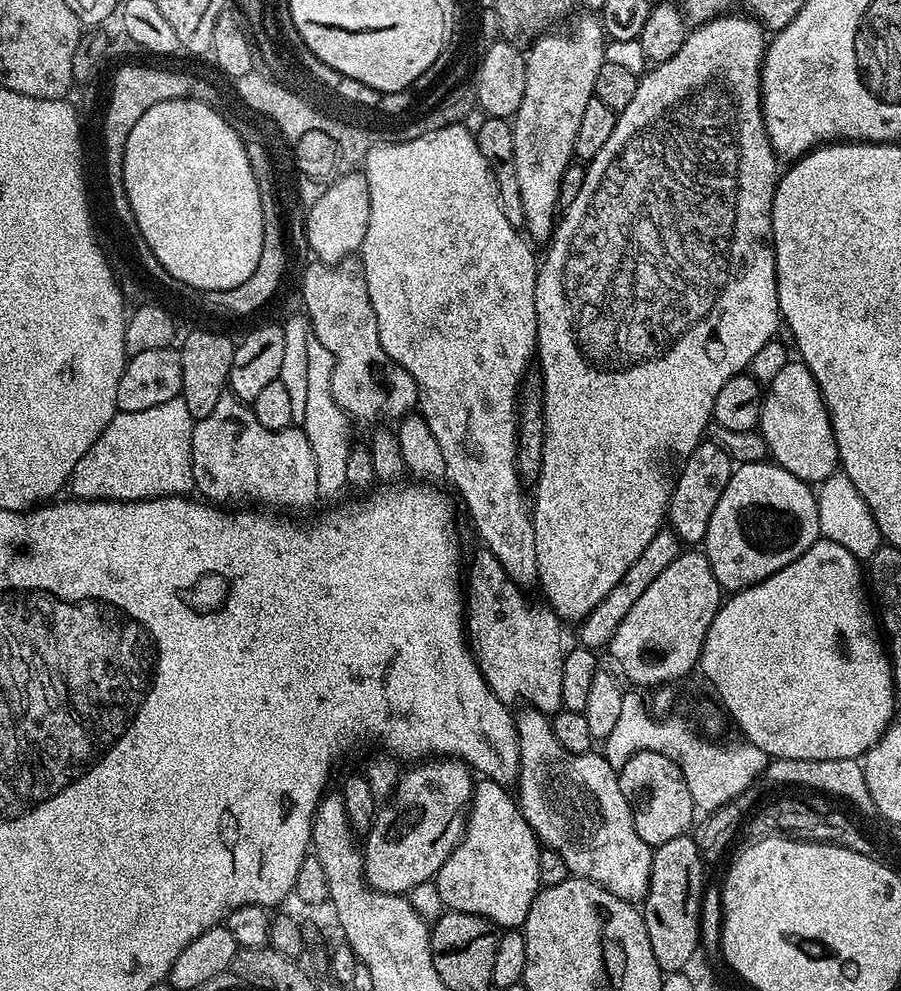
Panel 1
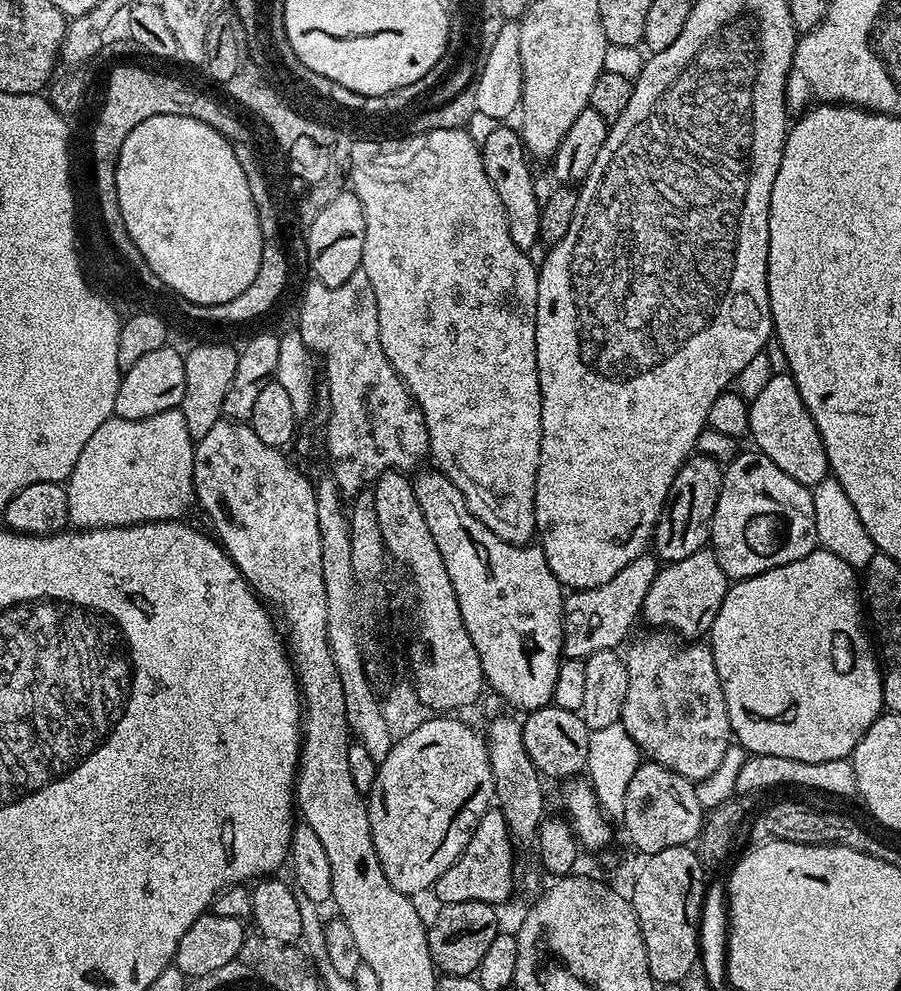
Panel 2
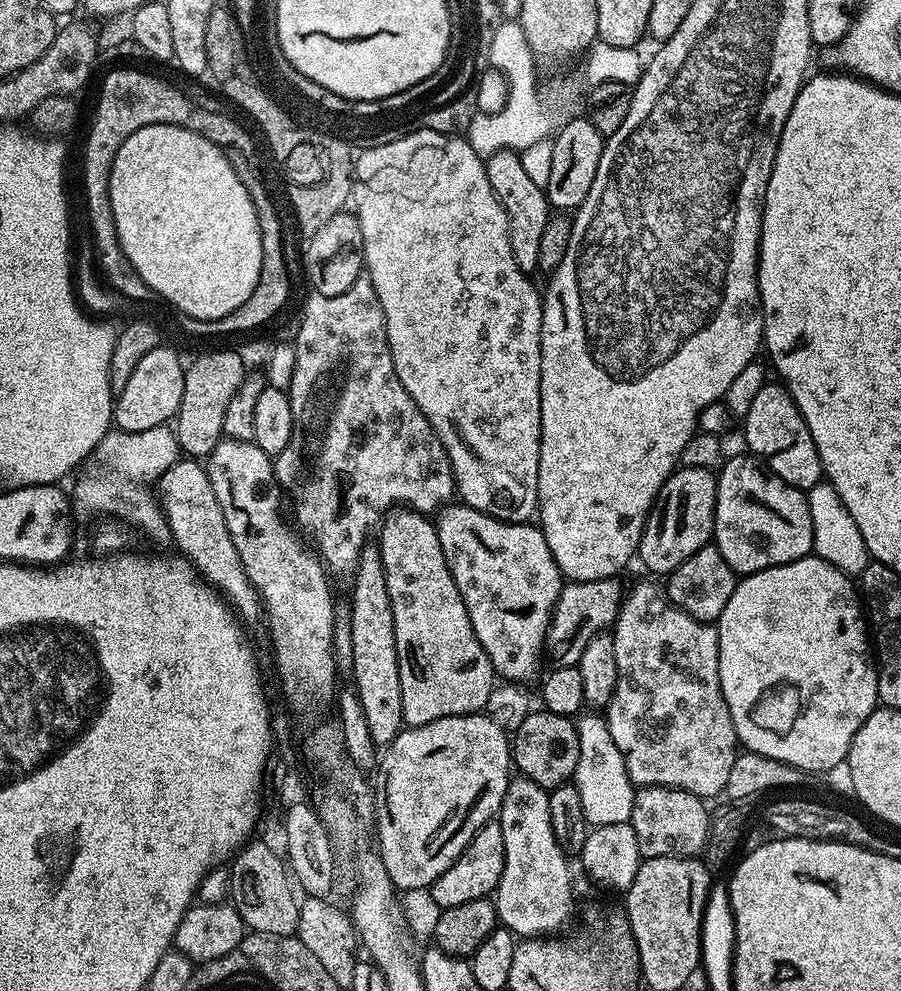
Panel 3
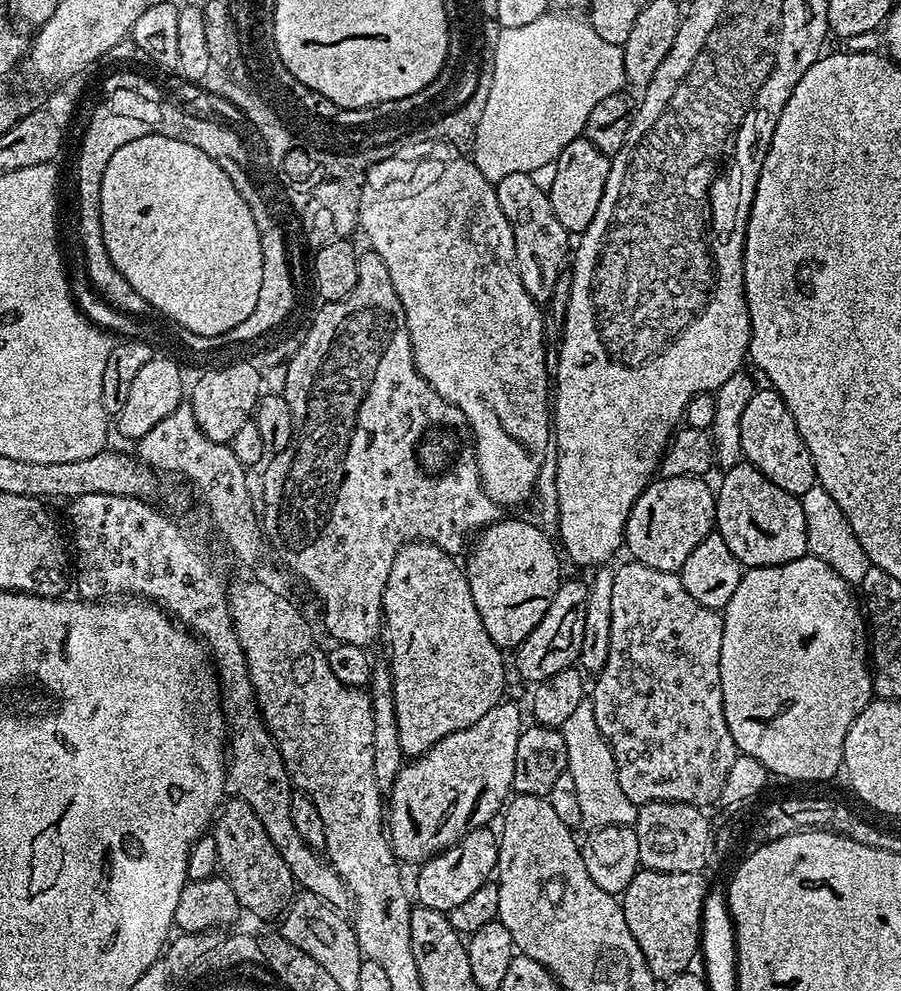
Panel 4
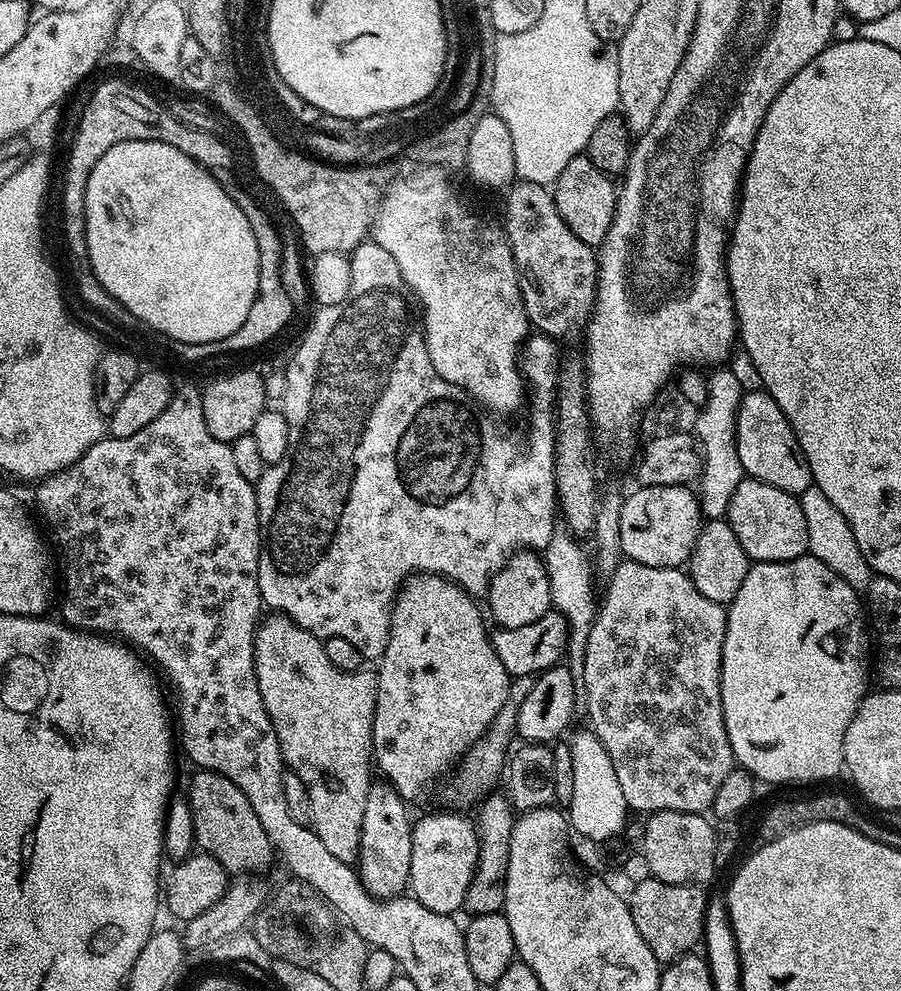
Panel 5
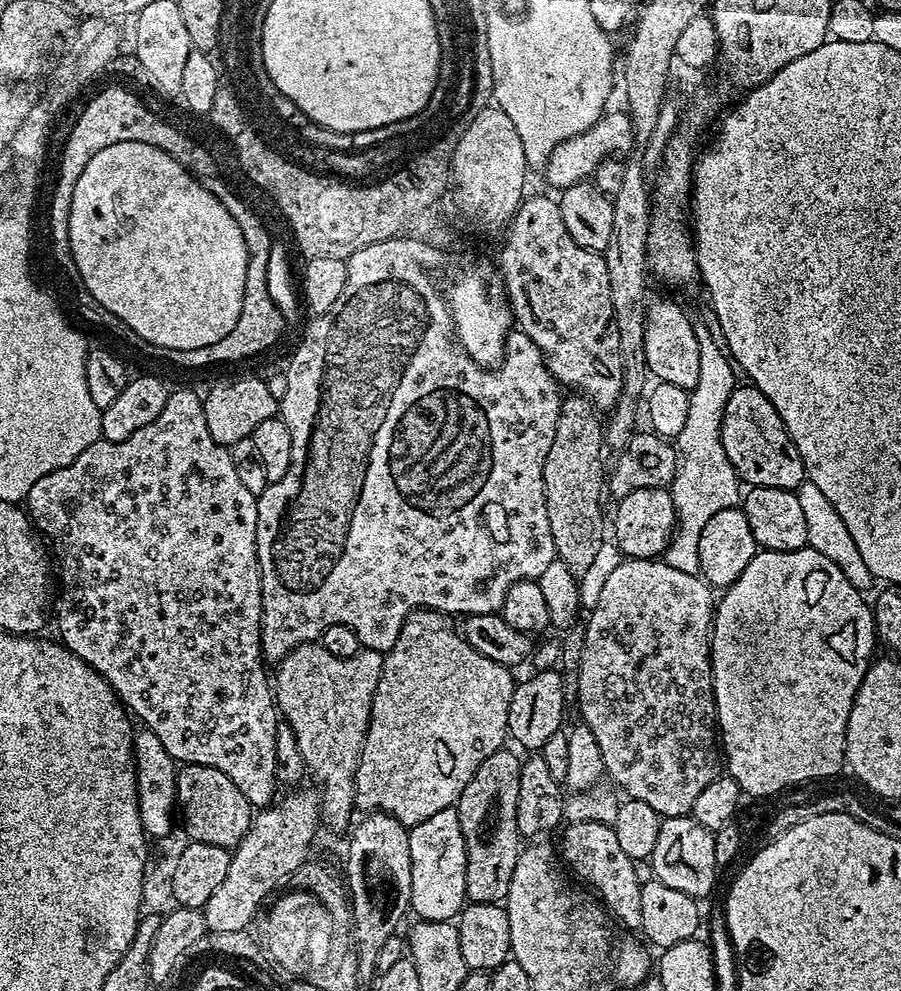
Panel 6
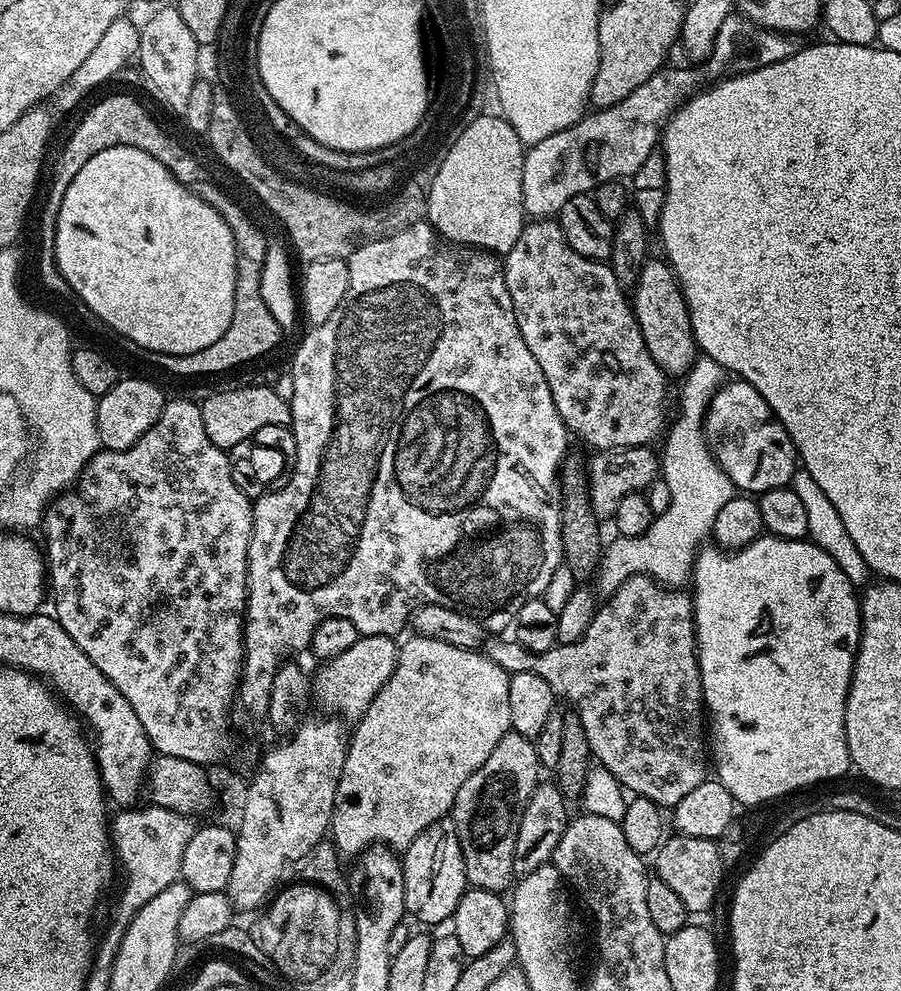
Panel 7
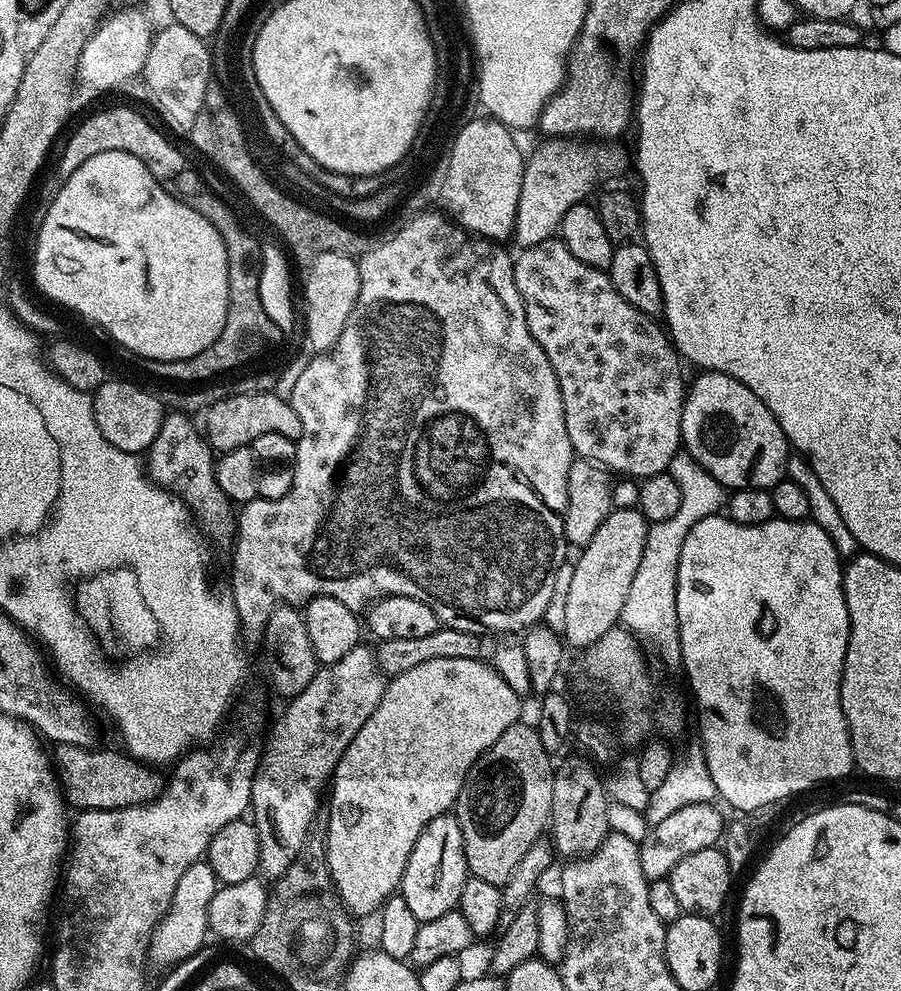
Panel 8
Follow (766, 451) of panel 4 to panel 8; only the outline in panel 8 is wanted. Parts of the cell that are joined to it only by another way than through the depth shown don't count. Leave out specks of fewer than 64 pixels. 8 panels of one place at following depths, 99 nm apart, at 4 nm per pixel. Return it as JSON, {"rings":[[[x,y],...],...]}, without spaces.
{"rings":[[[711,370],[703,371],[701,374],[702,376],[693,386],[691,383],[684,398],[682,422],[680,423],[683,445],[688,449],[689,455],[695,457],[702,467],[716,479],[717,485],[728,490],[737,488],[767,488],[770,490],[785,479],[790,459],[790,445],[782,426],[774,418],[772,411],[758,398],[758,394],[751,392],[742,382],[738,382],[732,376]]]}

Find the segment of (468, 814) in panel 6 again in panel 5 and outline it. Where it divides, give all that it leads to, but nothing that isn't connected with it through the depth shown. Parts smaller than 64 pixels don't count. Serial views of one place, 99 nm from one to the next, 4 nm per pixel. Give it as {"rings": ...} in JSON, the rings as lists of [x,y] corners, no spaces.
{"rings":[[[489,794],[479,801],[480,809],[474,815],[476,833],[480,849],[478,862],[474,870],[474,878],[470,878],[470,886],[466,890],[463,911],[469,917],[482,914],[494,914],[504,907],[504,887],[506,886],[506,866],[510,858],[510,834],[514,809],[507,795]]]}

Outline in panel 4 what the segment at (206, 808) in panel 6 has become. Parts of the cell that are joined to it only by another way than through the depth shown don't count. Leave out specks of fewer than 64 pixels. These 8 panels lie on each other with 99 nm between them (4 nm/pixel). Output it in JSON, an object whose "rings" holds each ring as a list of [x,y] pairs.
{"rings":[[[231,799],[221,803],[210,825],[210,835],[218,850],[219,871],[230,882],[245,913],[260,920],[275,921],[291,904],[294,895],[290,866],[286,866],[282,854],[274,850],[274,842],[270,842],[270,834],[266,834],[262,822],[258,822],[258,814],[254,814],[244,800]]]}

